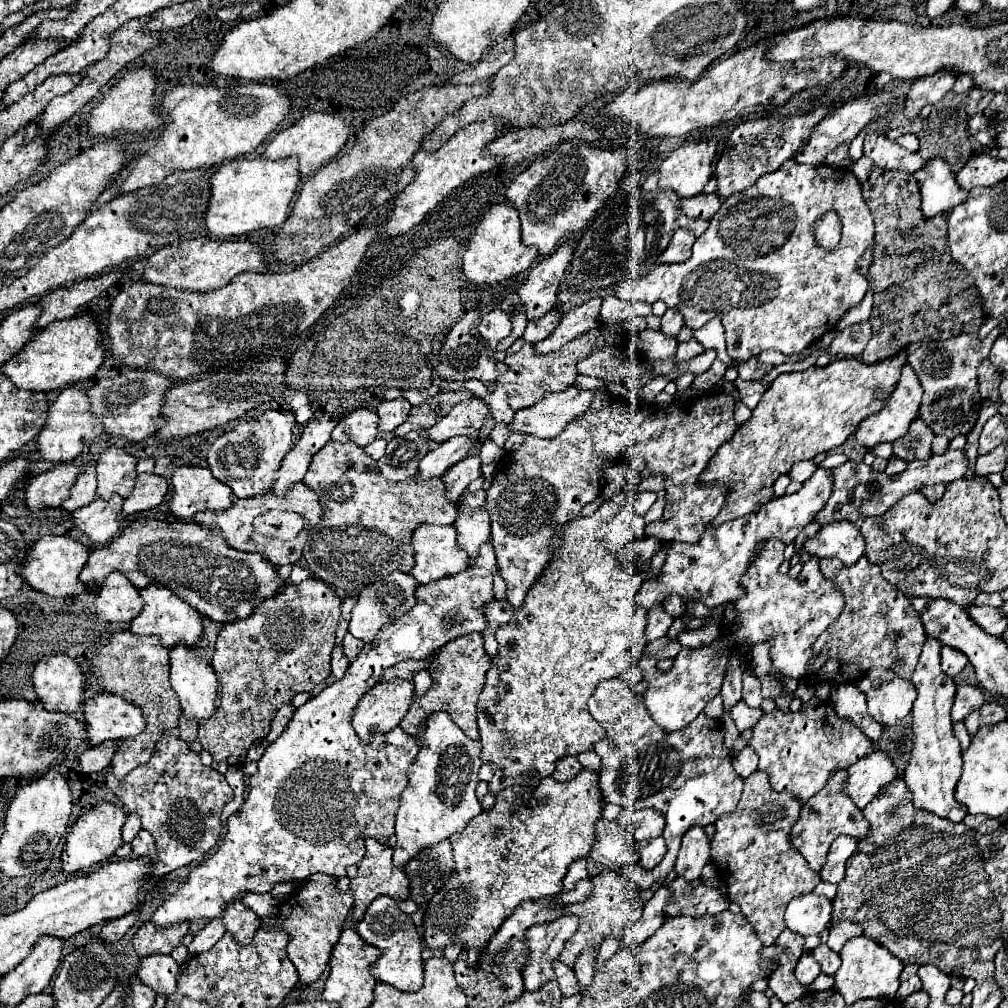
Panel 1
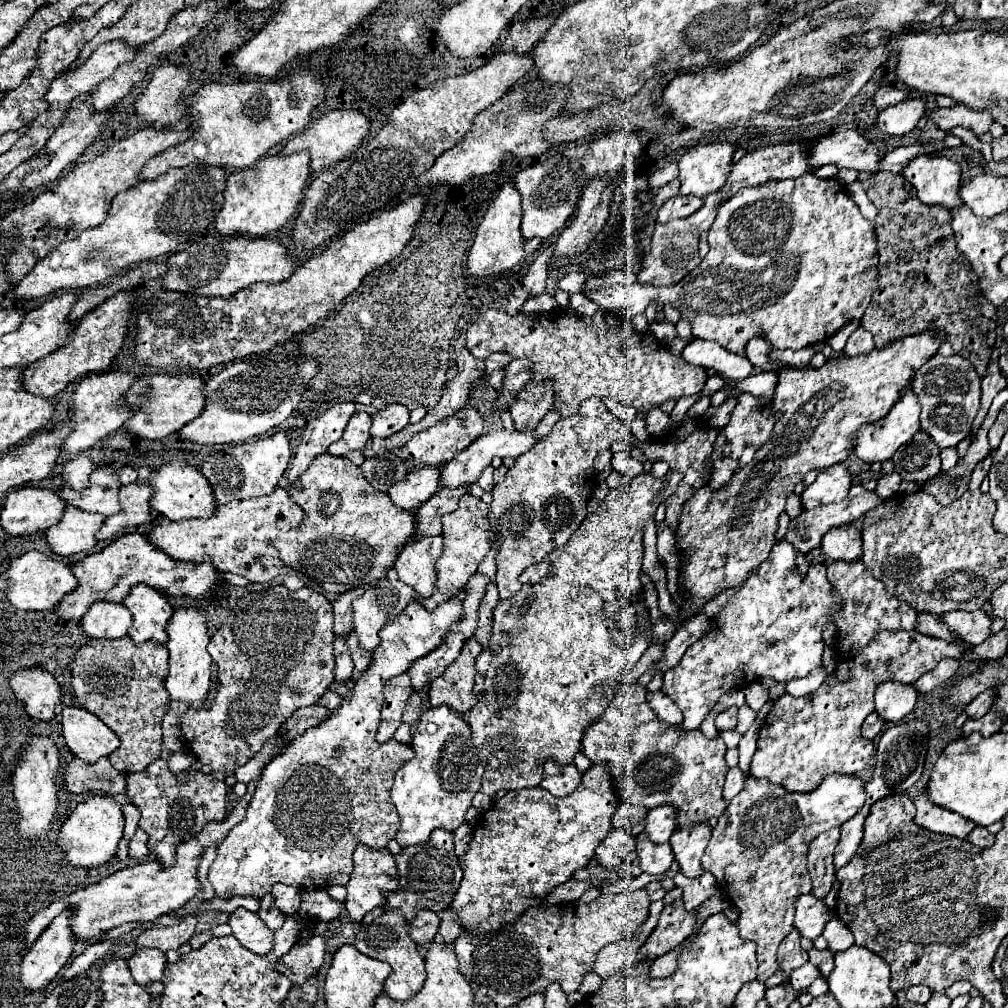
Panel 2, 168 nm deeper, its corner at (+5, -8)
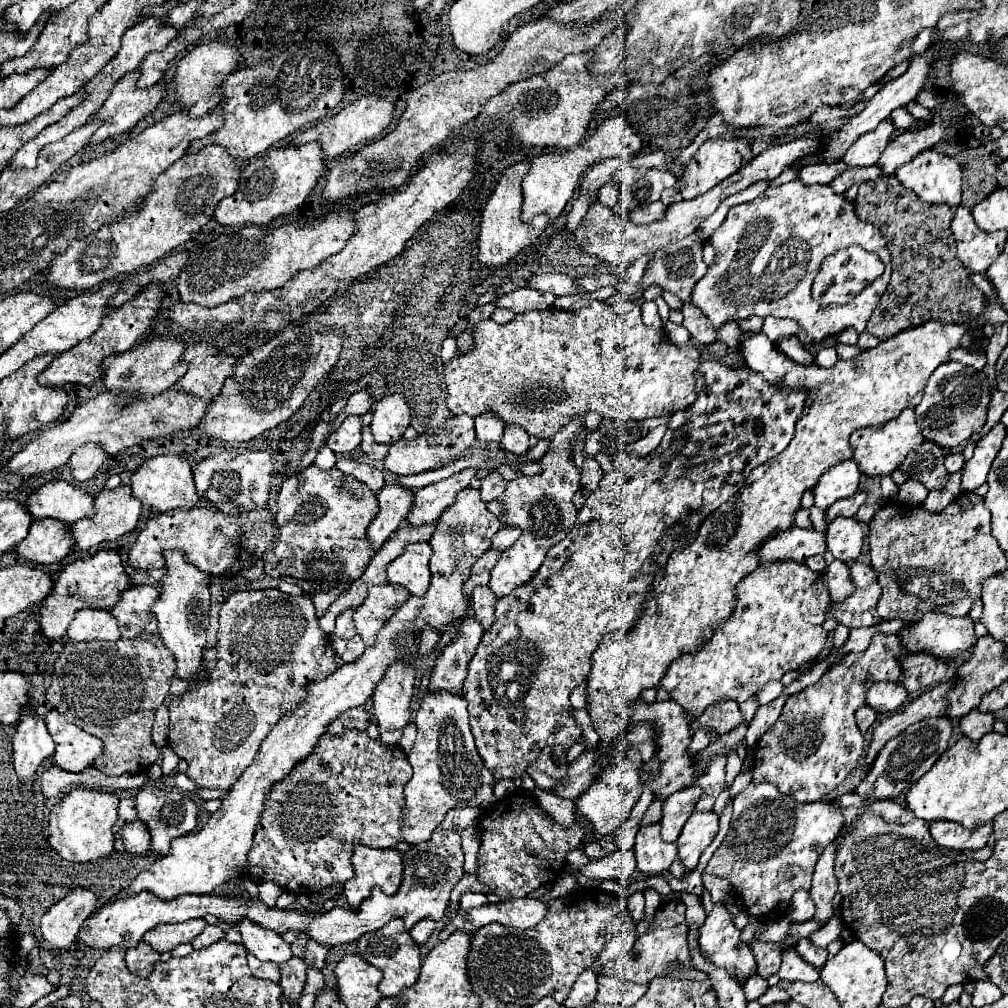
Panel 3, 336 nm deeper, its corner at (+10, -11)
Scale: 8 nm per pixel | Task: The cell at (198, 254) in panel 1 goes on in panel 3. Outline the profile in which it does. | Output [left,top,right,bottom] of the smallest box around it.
[177,212,353,306]

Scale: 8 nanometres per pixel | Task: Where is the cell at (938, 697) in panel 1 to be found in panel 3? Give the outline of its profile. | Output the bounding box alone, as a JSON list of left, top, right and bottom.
[927,822,993,850]

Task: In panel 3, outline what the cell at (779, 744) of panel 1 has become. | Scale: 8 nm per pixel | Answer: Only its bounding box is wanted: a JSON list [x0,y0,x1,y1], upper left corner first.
[753,632,913,802]

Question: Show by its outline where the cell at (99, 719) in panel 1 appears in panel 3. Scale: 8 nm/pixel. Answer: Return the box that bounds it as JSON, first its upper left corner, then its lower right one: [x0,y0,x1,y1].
[45,710,103,772]

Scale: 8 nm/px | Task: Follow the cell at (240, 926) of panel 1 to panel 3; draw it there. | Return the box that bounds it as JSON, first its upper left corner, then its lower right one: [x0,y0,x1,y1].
[237,918,293,964]

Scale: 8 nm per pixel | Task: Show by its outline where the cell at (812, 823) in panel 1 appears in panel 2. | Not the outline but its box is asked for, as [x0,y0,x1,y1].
[808,827,840,899]

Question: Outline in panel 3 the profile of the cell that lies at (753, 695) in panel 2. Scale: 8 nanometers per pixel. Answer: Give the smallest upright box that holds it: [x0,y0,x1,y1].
[755,680,783,706]

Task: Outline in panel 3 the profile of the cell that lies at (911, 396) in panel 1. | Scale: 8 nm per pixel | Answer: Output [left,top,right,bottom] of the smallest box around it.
[851,408,923,474]

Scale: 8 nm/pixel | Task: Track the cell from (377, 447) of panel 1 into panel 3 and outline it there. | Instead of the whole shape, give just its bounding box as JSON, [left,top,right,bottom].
[313,446,337,468]

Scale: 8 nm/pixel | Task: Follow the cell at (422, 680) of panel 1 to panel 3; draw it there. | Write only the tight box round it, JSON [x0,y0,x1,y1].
[399,722,415,753]

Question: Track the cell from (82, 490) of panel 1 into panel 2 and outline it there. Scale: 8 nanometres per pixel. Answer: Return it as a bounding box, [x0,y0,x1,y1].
[64,455,92,491]

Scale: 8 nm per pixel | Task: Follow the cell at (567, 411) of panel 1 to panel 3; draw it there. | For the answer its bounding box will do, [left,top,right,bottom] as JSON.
[405,468,477,526]

